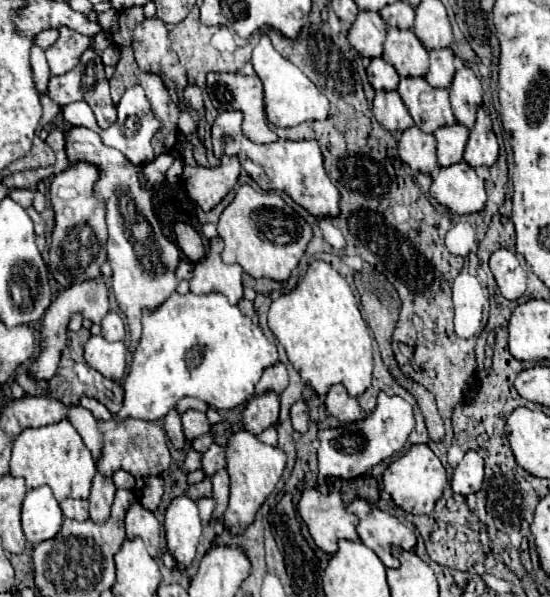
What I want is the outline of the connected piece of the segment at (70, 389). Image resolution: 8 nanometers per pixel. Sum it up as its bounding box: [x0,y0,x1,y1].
[49,328,123,414]

